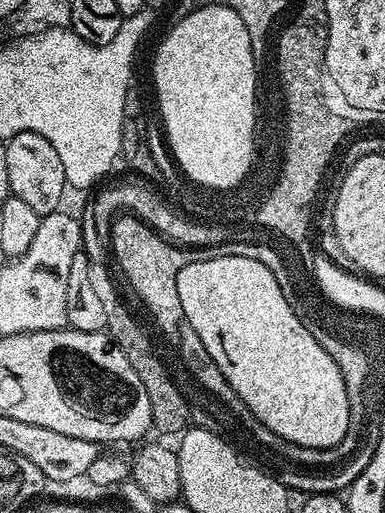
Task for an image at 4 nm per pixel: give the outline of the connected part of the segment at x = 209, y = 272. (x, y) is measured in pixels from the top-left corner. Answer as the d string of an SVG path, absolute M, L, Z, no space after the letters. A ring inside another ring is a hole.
M238 254L215 256L212 260L196 258L193 263L184 266L177 274L177 294L181 302L181 310L189 322L191 331L197 334L197 338L201 338L201 346L205 346L205 350L209 350L209 358L213 358L213 362L217 362L225 382L229 386L233 386L237 398L241 398L243 405L255 418L260 420L261 424L264 424L269 430L273 430L273 434L277 434L289 442L297 442L297 446L332 448L341 442L346 430L349 429L349 394L345 390L341 370L337 366L337 362L333 362L333 358L321 348L317 338L313 338L313 334L309 330L305 330L305 326L301 324L297 315L293 314L293 310L289 308L289 303L285 300L281 286L278 285L277 279L269 269L253 258L241 257Z

